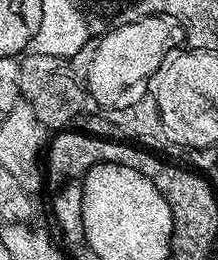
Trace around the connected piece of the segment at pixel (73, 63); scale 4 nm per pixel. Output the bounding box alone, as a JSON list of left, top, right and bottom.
[20,51,88,131]

